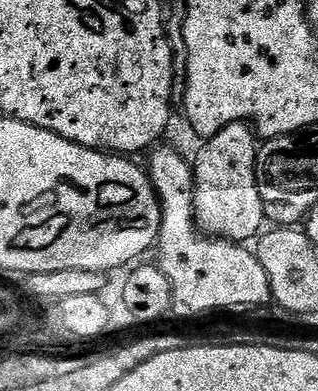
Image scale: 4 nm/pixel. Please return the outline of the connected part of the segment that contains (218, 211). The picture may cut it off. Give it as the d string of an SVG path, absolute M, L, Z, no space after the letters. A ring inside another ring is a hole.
M247 121L230 123L202 146L199 156L193 159L193 194L198 230L208 237L246 244L247 239L254 240L265 227L263 202L255 176L255 128Z

